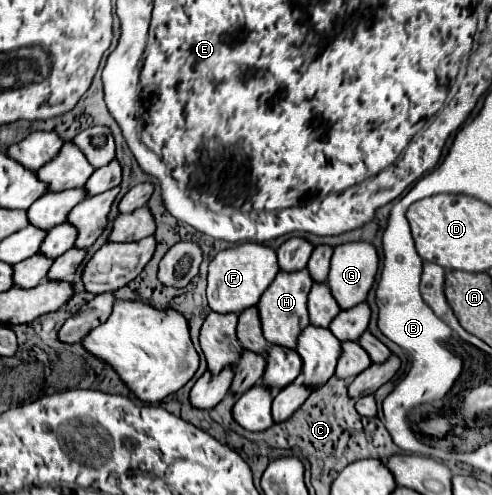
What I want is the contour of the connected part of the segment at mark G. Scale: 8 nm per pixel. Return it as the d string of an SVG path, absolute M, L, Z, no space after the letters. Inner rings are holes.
M347 242L335 248L327 284L343 310L367 298L377 270L379 254L371 242Z

